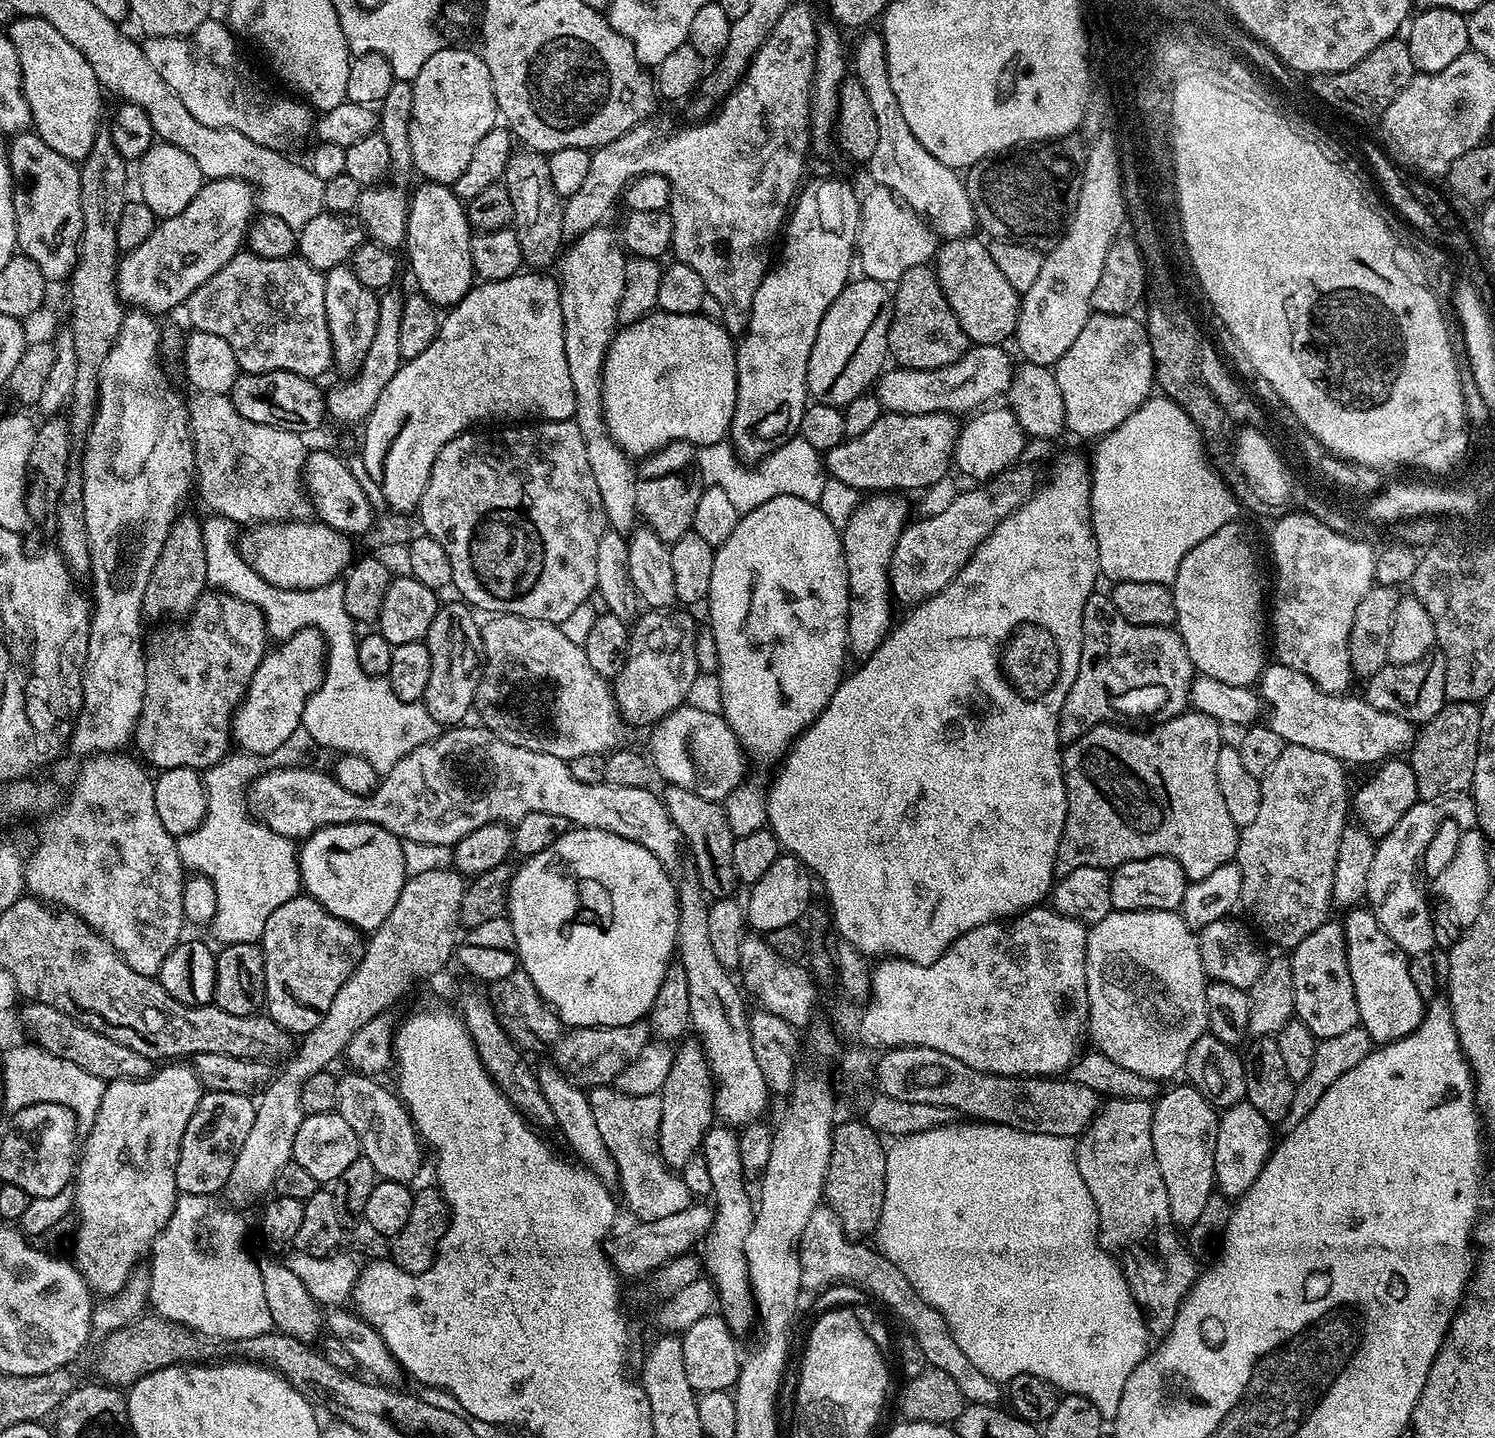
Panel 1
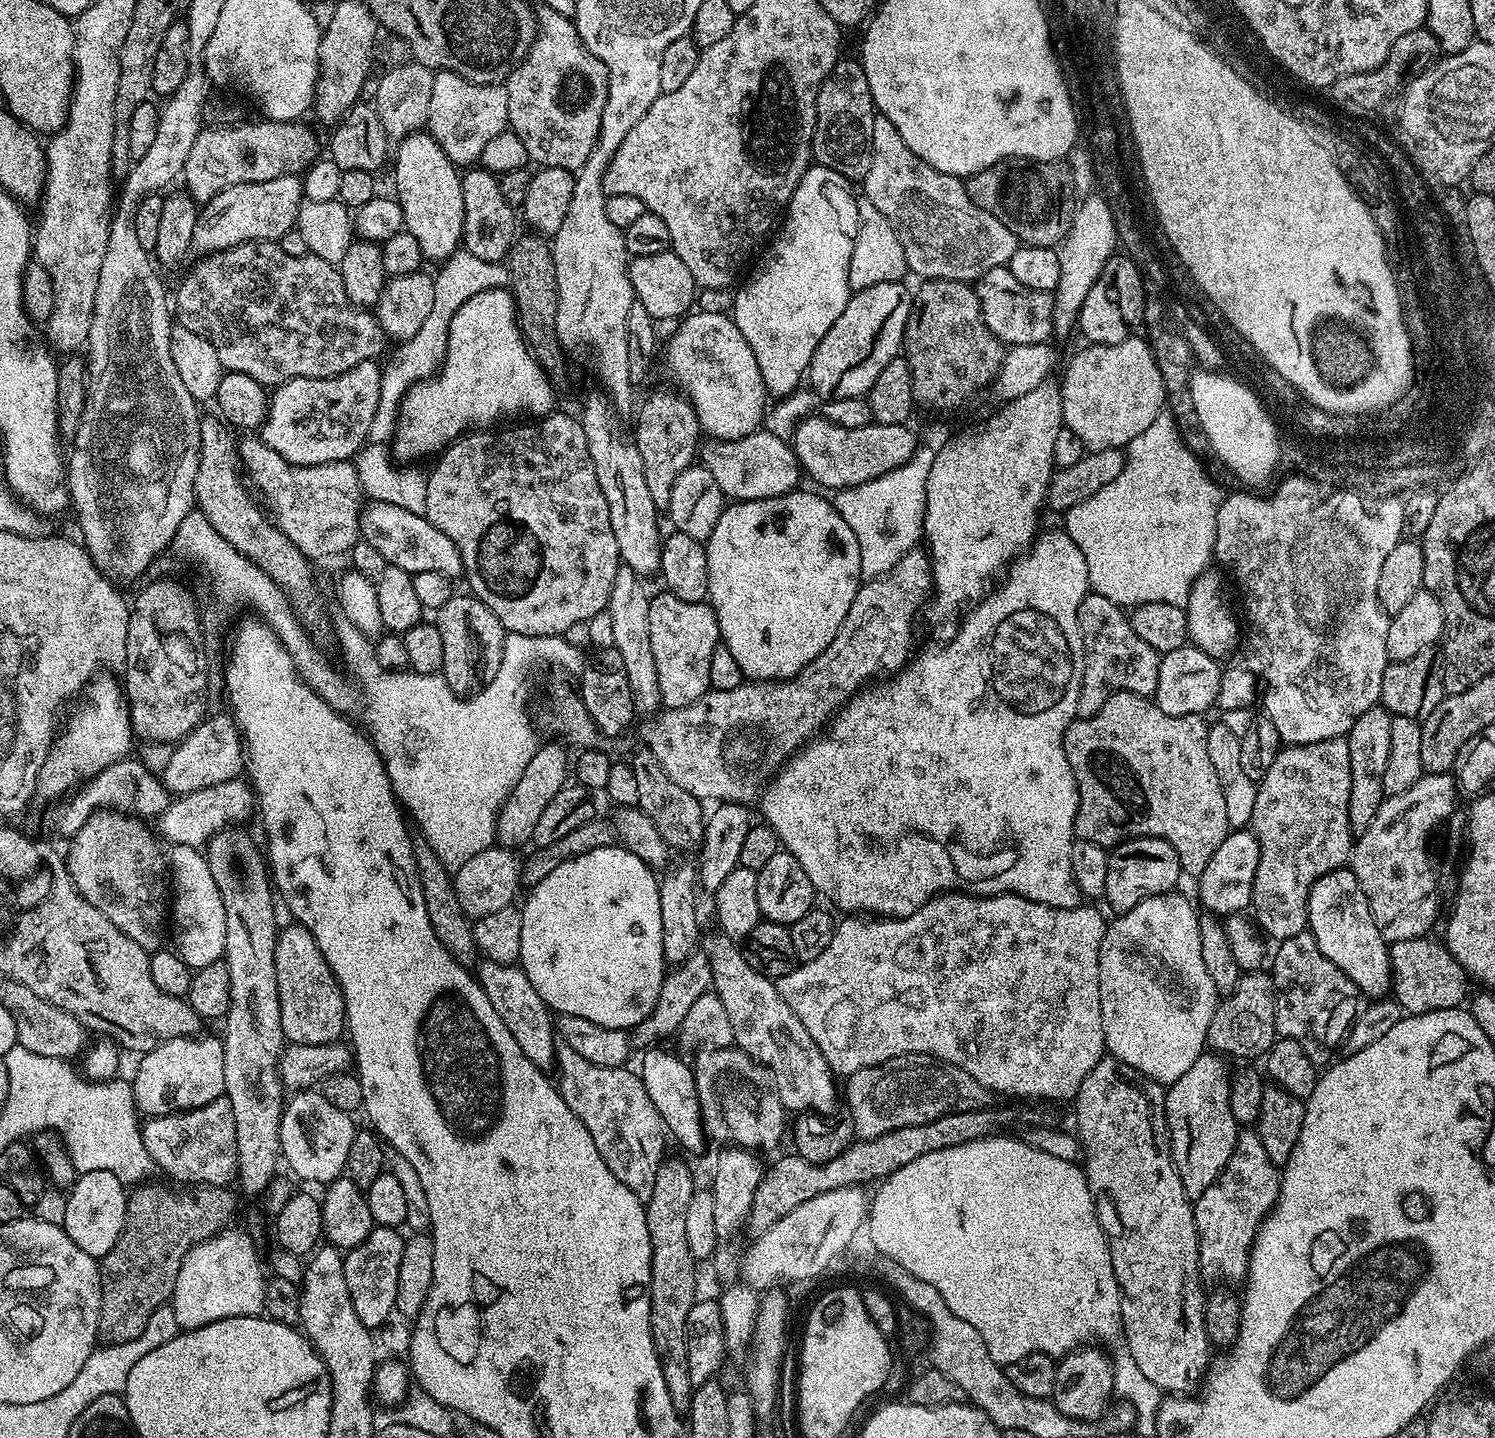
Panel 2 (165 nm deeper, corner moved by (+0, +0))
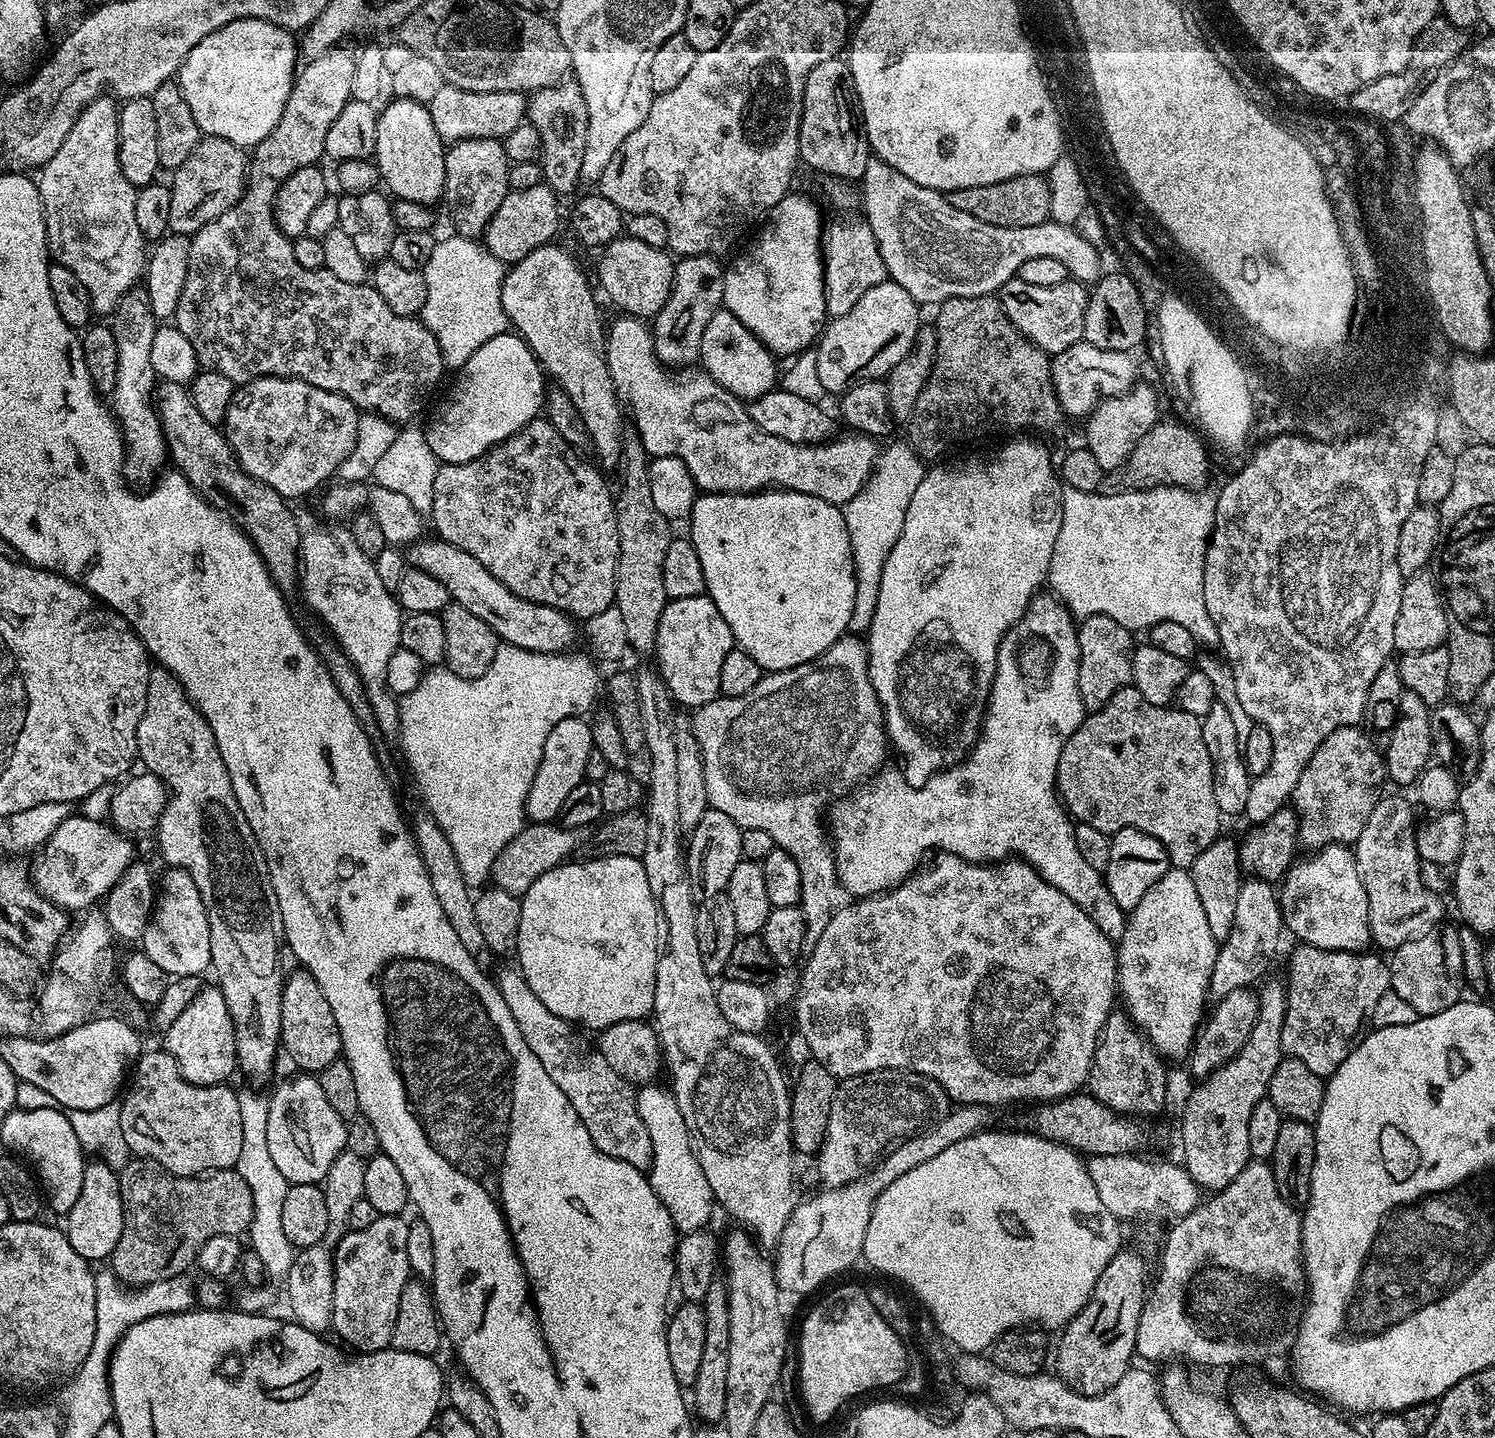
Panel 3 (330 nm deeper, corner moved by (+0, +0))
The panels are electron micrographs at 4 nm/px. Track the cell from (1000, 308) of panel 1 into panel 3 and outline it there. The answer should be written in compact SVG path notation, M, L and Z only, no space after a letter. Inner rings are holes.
M1013 278L1001 286L998 299L1006 318L1023 336L1044 352L1055 354L1083 341L1088 294L1085 285L1071 278L1058 282L1058 286L1030 286L1030 282Z

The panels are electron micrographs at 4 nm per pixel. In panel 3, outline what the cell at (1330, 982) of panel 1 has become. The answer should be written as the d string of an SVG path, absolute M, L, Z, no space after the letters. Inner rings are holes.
M1297 943L1295 947L1292 957L1288 960L1288 997L1282 1022L1280 1051L1285 1057L1306 1062L1306 1067L1314 1070L1314 1074L1327 1078L1334 1074L1334 1070L1338 1070L1340 1063L1352 1051L1354 1041L1361 1035L1360 1027L1371 1017L1378 998L1390 991L1388 960L1375 956L1380 954L1372 950L1335 952L1301 943Z

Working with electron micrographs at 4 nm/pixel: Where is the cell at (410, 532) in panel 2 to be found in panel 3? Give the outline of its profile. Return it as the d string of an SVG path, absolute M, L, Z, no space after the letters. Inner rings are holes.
M421 538L407 545L407 563L438 578L438 582L446 586L449 597L455 603L466 606L470 614L482 618L482 622L495 630L503 643L535 652L567 653L571 649L568 647L576 640L577 625L567 612L518 598L510 589L502 586L502 582L498 582L498 578L494 578L494 574L490 574L490 570L486 570L478 558L470 558L466 550L458 550L458 546L439 538L428 539Z

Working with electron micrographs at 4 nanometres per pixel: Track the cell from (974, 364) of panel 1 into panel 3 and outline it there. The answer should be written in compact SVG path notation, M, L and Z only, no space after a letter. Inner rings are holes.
M1083 342L1070 346L1070 350L1065 352L1055 353L1051 357L1052 381L1061 413L1065 417L1087 418L1092 415L1101 400L1129 392L1138 380L1134 357L1132 352L1102 350L1098 346Z

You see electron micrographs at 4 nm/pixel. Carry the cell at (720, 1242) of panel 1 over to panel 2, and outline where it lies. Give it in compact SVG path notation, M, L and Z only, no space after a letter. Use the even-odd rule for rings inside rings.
M653 1046L643 1053L644 1061L638 1067L640 1081L646 1086L646 1094L650 1094L650 1102L654 1102L654 1110L658 1110L667 1135L671 1139L673 1136L686 1151L700 1152L706 1145L706 1133L700 1113L696 1073L689 1061L687 1064L682 1057L664 1048L667 1047Z

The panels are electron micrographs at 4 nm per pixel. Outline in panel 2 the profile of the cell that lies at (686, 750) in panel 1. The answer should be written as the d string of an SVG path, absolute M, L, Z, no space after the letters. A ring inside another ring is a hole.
M1057 530L1057 532L1041 531L1036 539L1033 540L1032 547L1007 569L1003 580L1004 585L1000 589L997 587L995 590L989 591L987 596L977 600L971 611L959 621L959 624L961 623L960 633L949 644L944 644L941 648L928 648L925 652L918 653L919 651L917 651L909 659L908 663L891 678L885 679L883 682L873 683L871 686L857 692L843 708L839 709L838 715L831 721L830 727L827 729L827 732L829 731L828 736L821 735L819 738L813 738L803 748L799 749L796 755L776 773L774 779L764 789L758 801L758 808L764 811L765 817L763 816L763 819L766 821L768 827L774 830L774 834L778 839L780 839L781 849L791 854L794 858L798 858L798 866L802 866L802 870L806 870L806 878L810 878L813 889L819 895L821 892L830 903L837 904L840 908L845 908L845 913L867 914L872 918L909 916L910 914L914 914L922 906L930 903L933 896L953 890L963 890L974 896L1001 896L1007 892L1012 892L1016 896L1026 898L1030 902L1042 902L1046 906L1054 906L1055 908L1081 907L1082 897L1078 886L1074 882L1074 874L1070 866L1070 850L1074 843L1076 812L1080 808L1080 799L1078 798L1078 790L1076 789L1074 770L1070 770L1070 762L1066 762L1064 735L1069 726L1072 725L1072 721L1077 719L1076 707L1078 706L1078 694L1080 693L1082 674L1084 673L1084 640L1080 637L1080 631L1078 630L1078 606L1082 602L1082 598L1088 595L1090 591L1086 558L1082 554L1082 550L1078 550L1076 543L1069 538L1067 532L1063 530Z

